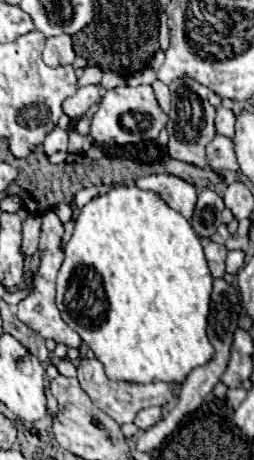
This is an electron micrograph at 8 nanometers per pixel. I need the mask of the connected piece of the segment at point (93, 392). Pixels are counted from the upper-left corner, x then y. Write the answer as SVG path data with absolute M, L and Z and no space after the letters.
M81 359L81 363L79 363L79 383L81 383L81 389L95 403L95 407L99 407L103 413L107 413L111 419L115 419L119 425L133 423L137 411L141 411L145 407L169 403L175 397L175 391L179 389L177 385L167 385L167 383L147 383L147 385L111 383L111 379L107 379L107 375L103 371L103 365L97 359Z

